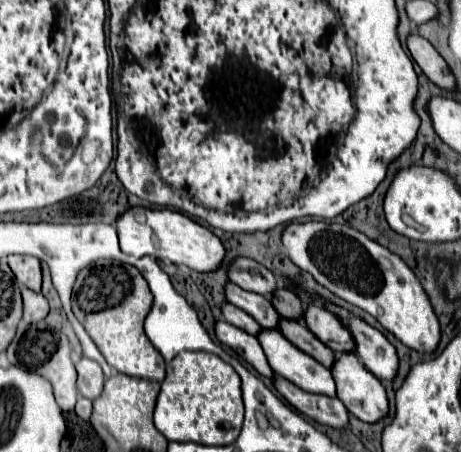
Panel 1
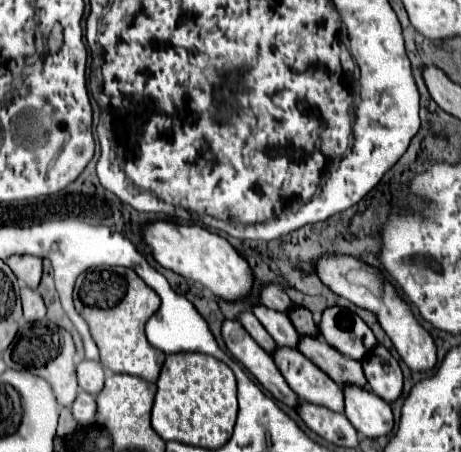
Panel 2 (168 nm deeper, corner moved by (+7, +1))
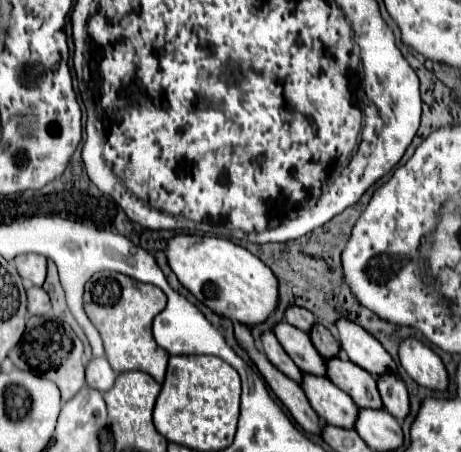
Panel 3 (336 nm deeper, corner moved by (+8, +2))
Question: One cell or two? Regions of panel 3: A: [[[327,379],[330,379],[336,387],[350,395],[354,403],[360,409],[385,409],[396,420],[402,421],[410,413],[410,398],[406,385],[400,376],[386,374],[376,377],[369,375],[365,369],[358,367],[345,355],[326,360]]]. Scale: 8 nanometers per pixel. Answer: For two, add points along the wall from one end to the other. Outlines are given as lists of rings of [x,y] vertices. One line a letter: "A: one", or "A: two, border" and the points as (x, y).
A: two, border (377, 377), (376, 386), (383, 407)

